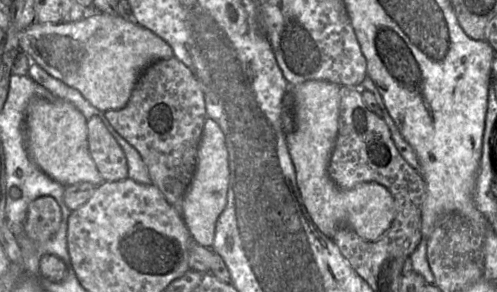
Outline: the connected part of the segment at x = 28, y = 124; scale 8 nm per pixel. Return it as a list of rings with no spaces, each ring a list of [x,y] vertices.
[[[33,98],[26,109],[25,132],[29,156],[53,180],[63,186],[78,182],[98,186],[104,181],[89,153],[87,119],[71,102]]]

